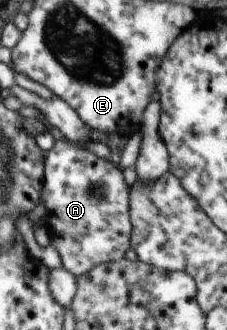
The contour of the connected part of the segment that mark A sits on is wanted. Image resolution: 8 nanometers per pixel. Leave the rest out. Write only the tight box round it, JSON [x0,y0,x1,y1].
[41,140,131,276]

